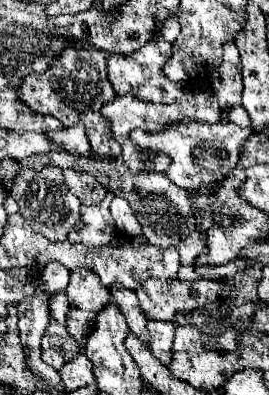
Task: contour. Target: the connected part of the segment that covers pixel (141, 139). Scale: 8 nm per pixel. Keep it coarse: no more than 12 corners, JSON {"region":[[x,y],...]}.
{"region":[[232,122],[132,130],[144,154],[172,158],[180,188],[222,182],[252,134]]}

